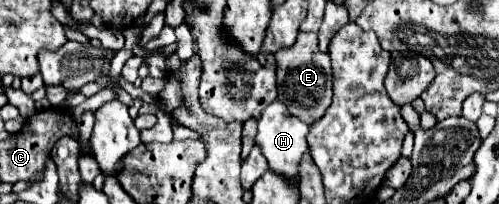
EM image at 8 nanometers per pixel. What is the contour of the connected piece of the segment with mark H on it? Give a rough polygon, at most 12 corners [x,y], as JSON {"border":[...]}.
{"border":[[274,101],[256,143],[270,171],[296,183],[308,151],[306,123]]}

